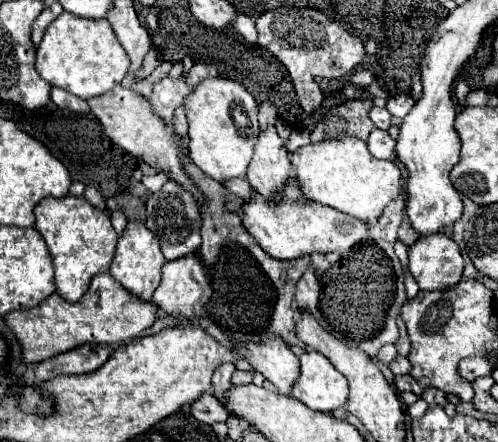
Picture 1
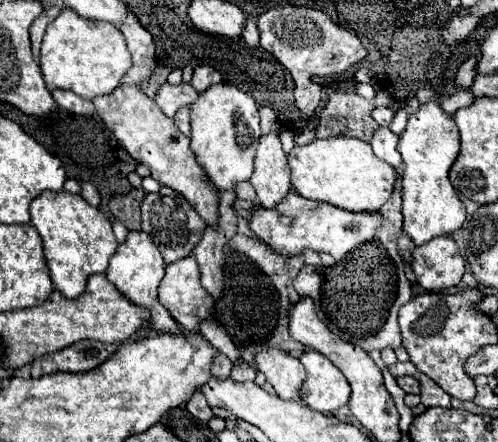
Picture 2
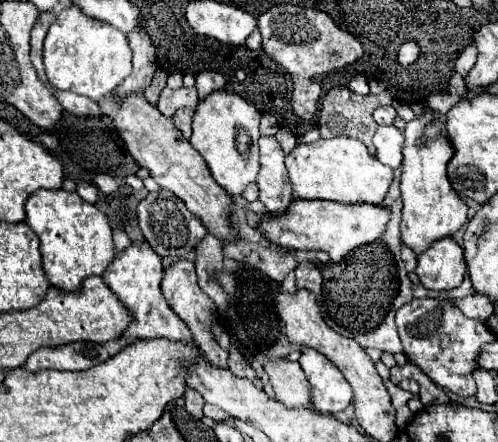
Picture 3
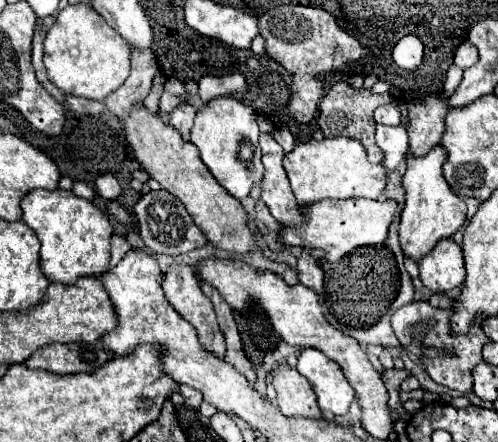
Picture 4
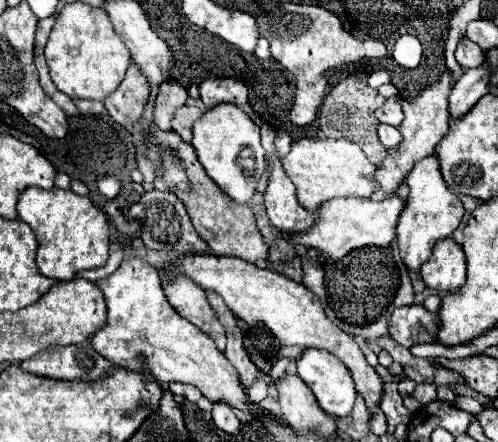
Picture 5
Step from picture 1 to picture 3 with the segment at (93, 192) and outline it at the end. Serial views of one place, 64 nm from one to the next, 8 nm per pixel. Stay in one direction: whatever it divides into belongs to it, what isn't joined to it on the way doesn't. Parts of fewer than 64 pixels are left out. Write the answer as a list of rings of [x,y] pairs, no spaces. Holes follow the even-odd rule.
[[[80,182],[78,184],[78,188],[76,188],[76,192],[86,200],[86,202],[96,202],[98,200],[98,188],[94,186],[94,184],[86,184],[86,182]]]

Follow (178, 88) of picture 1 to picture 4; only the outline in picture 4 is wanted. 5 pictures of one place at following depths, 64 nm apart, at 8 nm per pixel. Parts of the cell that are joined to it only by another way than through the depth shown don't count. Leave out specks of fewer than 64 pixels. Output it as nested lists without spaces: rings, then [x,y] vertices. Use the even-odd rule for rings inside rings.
[[[162,94],[162,98],[160,98],[160,108],[164,110],[164,112],[172,112],[178,104],[182,104],[182,102],[186,102],[188,100],[188,94],[180,100],[180,98],[174,98],[174,96],[170,96],[170,94]]]

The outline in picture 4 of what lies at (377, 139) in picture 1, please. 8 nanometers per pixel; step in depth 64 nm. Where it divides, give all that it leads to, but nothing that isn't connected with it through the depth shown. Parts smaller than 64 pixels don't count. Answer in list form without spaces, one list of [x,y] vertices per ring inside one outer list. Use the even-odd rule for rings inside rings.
[[[376,126],[376,142],[384,150],[384,166],[386,170],[396,170],[402,166],[408,148],[408,134],[404,126]]]

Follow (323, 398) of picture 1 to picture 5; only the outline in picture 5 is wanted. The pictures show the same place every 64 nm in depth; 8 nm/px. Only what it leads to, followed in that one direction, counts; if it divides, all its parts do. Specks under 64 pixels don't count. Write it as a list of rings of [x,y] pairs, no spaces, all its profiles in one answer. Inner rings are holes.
[[[308,348],[308,350],[304,350],[302,358],[298,360],[298,376],[312,390],[320,408],[326,414],[340,418],[340,416],[348,416],[352,412],[354,402],[356,402],[356,388],[354,388],[354,380],[350,376],[346,364],[340,358],[332,356],[330,352],[324,352],[324,350]]]

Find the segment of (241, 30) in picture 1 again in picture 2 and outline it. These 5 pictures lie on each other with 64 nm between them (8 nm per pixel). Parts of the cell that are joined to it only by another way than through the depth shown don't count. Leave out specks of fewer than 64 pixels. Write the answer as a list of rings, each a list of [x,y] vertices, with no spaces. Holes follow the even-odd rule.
[[[246,24],[246,30],[244,30],[244,40],[246,40],[246,44],[250,46],[250,48],[256,48],[258,44],[260,44],[260,34],[258,34],[258,28],[256,28],[256,24]]]

